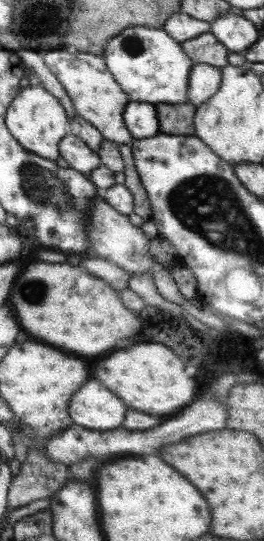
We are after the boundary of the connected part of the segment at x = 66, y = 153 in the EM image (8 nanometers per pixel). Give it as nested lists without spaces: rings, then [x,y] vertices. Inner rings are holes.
[[[67,132],[59,141],[58,155],[68,167],[87,176],[99,163],[98,153],[93,152],[82,140]]]

